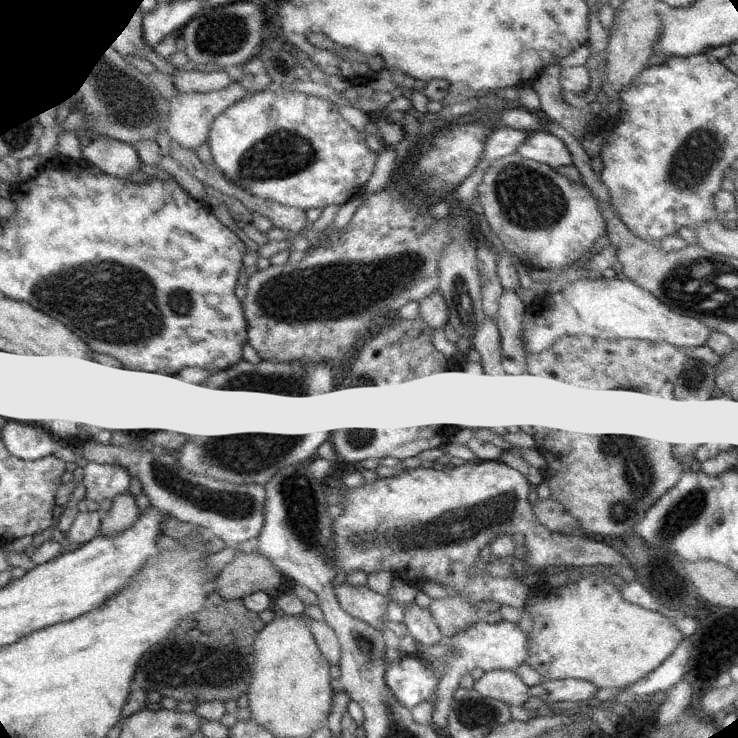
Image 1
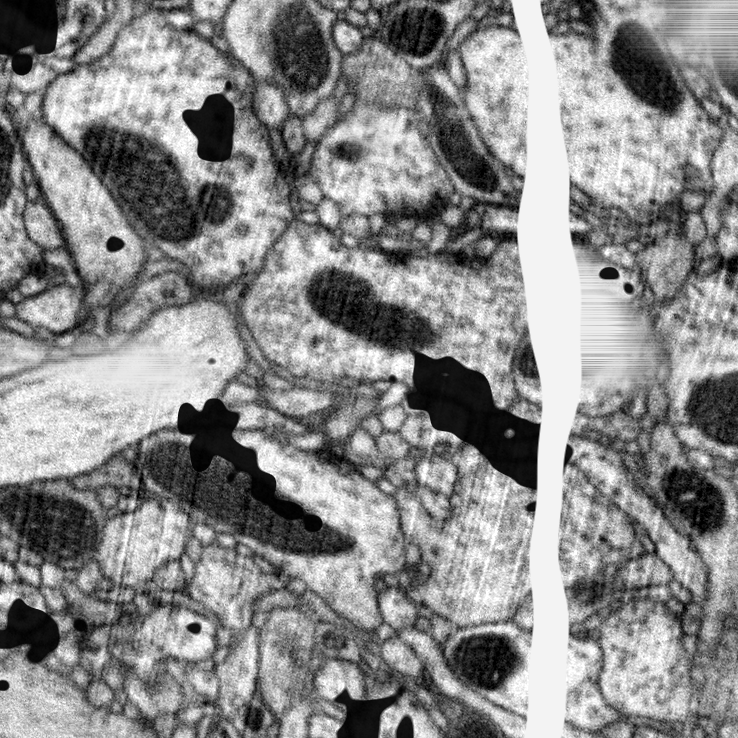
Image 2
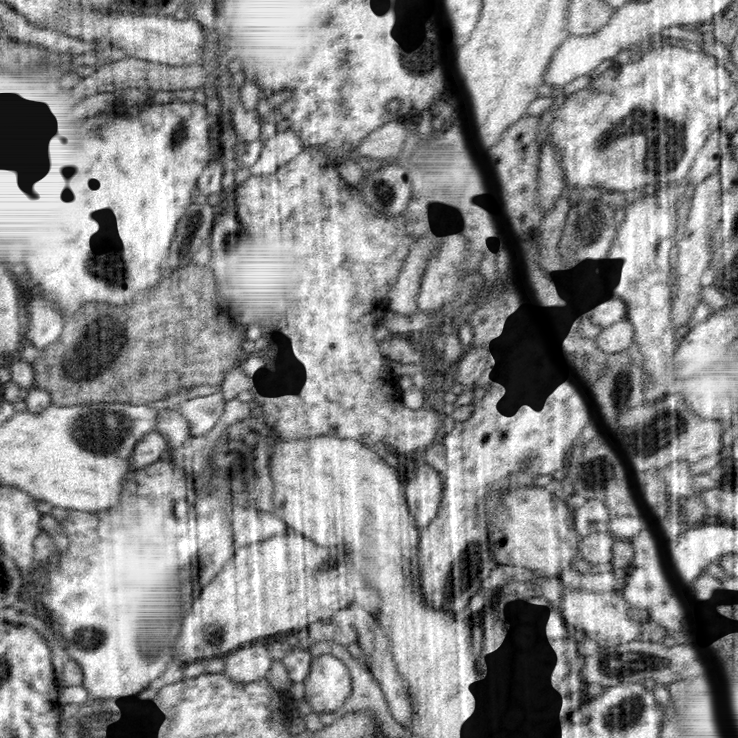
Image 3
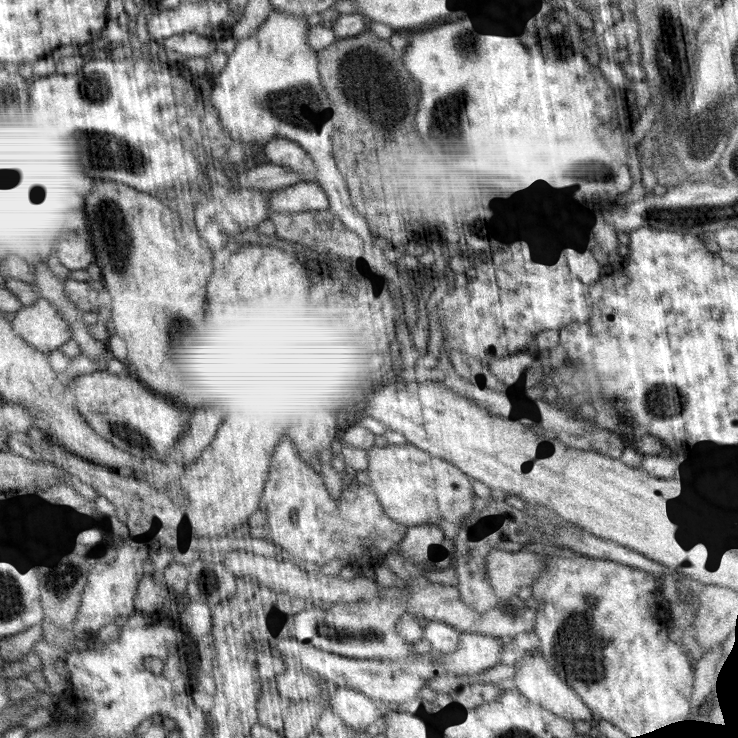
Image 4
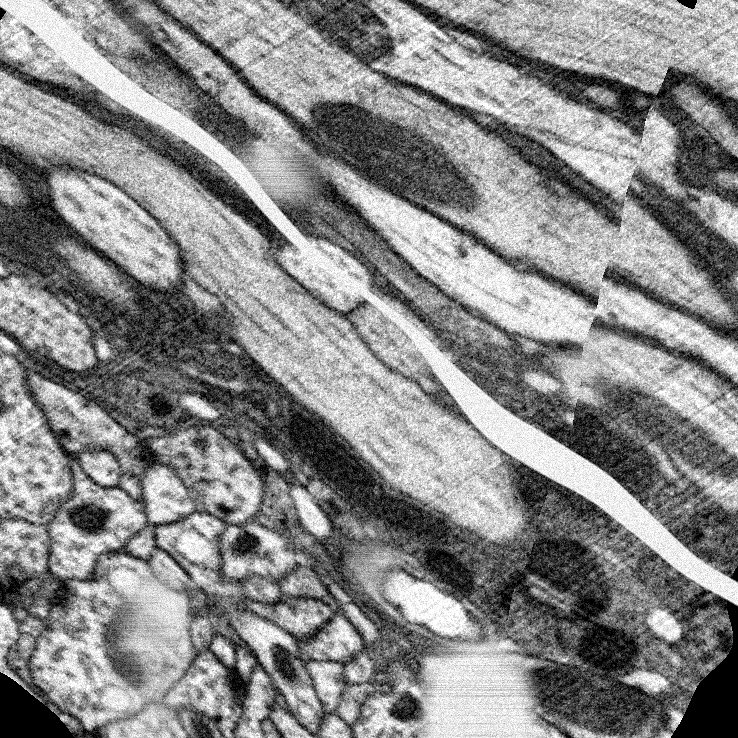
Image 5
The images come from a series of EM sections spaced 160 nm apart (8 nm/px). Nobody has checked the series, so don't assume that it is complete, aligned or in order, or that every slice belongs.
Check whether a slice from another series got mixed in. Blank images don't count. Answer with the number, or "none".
5

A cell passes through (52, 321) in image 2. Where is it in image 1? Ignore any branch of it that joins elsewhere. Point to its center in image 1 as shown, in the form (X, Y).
(104, 482)

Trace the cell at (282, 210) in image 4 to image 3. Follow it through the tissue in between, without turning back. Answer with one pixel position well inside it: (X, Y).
(202, 413)

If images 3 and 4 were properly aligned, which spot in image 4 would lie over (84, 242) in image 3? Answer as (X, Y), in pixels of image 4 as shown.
(496, 79)

